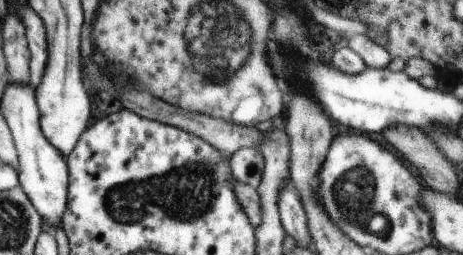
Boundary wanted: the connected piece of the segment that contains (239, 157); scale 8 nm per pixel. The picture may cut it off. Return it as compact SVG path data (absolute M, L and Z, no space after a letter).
M256 147L241 148L232 153L229 159L230 170L235 181L257 189L264 170L264 159L261 152Z

